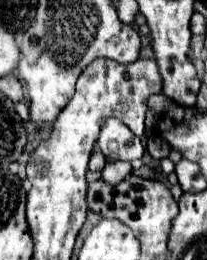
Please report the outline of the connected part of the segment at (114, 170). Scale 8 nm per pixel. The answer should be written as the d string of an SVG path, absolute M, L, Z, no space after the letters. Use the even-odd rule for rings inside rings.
M126 161L106 163L101 172L101 179L106 183L115 186L130 174L131 168L131 163Z

